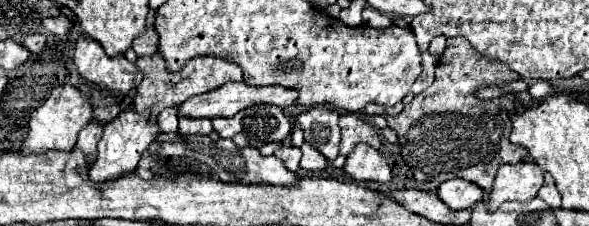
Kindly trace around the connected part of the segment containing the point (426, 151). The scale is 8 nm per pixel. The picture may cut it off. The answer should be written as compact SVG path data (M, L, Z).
M448 38L446 50L436 68L434 84L416 94L400 114L386 116L388 126L398 132L402 156L412 168L414 178L436 182L464 178L490 192L494 176L502 164L524 160L527 150L508 140L512 130L508 112L516 110L516 100L512 96L500 96L482 102L472 94L474 86L506 84L518 78L520 76L506 64L480 56L468 40Z

